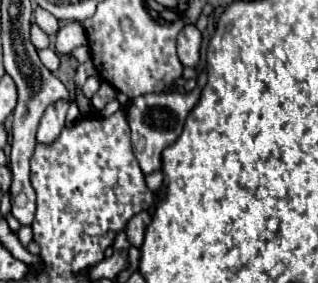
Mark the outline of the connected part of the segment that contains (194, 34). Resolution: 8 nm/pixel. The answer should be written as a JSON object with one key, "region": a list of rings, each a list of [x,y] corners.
{"region":[[[185,25],[177,37],[177,55],[183,65],[197,67],[201,49],[201,33],[195,25]]]}

